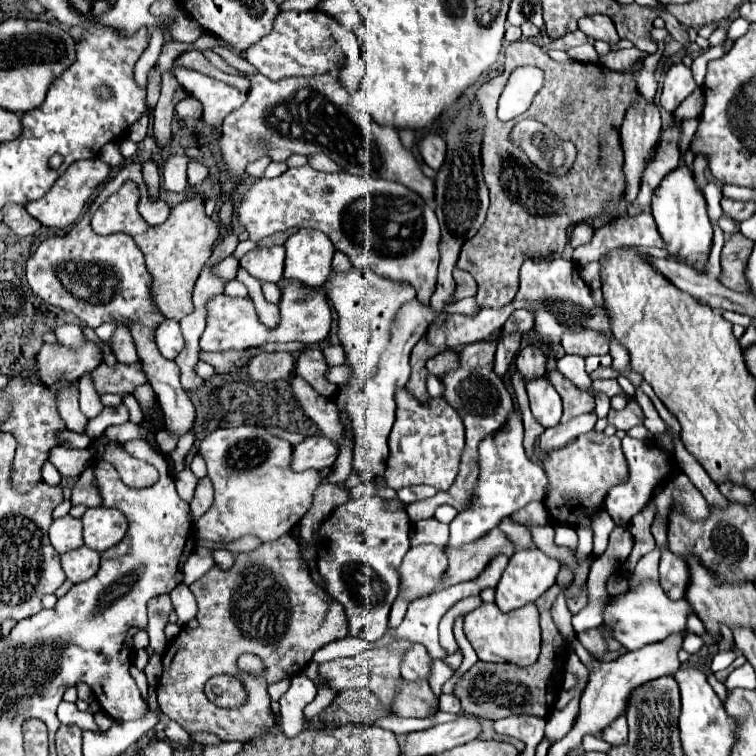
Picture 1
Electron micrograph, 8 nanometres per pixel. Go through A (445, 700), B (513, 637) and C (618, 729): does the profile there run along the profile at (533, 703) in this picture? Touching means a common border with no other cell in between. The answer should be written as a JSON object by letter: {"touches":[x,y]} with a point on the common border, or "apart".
{"A":{"touches":[459,702]},"B":{"touches":[539,649]},"C":"apart"}

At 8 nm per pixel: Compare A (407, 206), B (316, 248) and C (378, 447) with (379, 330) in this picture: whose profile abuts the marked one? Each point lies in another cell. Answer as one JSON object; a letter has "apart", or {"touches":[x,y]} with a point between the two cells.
{"A":{"touches":[387,278]},"B":{"touches":[327,279]},"C":{"touches":[392,328]}}

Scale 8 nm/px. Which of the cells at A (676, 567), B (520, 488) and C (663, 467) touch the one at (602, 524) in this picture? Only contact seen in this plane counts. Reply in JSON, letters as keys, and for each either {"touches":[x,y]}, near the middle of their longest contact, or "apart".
{"A":"apart","B":"apart","C":{"touches":[609,514]}}

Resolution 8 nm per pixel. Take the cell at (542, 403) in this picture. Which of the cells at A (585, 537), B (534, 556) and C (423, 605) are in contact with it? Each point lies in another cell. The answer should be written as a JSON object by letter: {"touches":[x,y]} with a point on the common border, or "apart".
{"A":"apart","B":"apart","C":"apart"}

